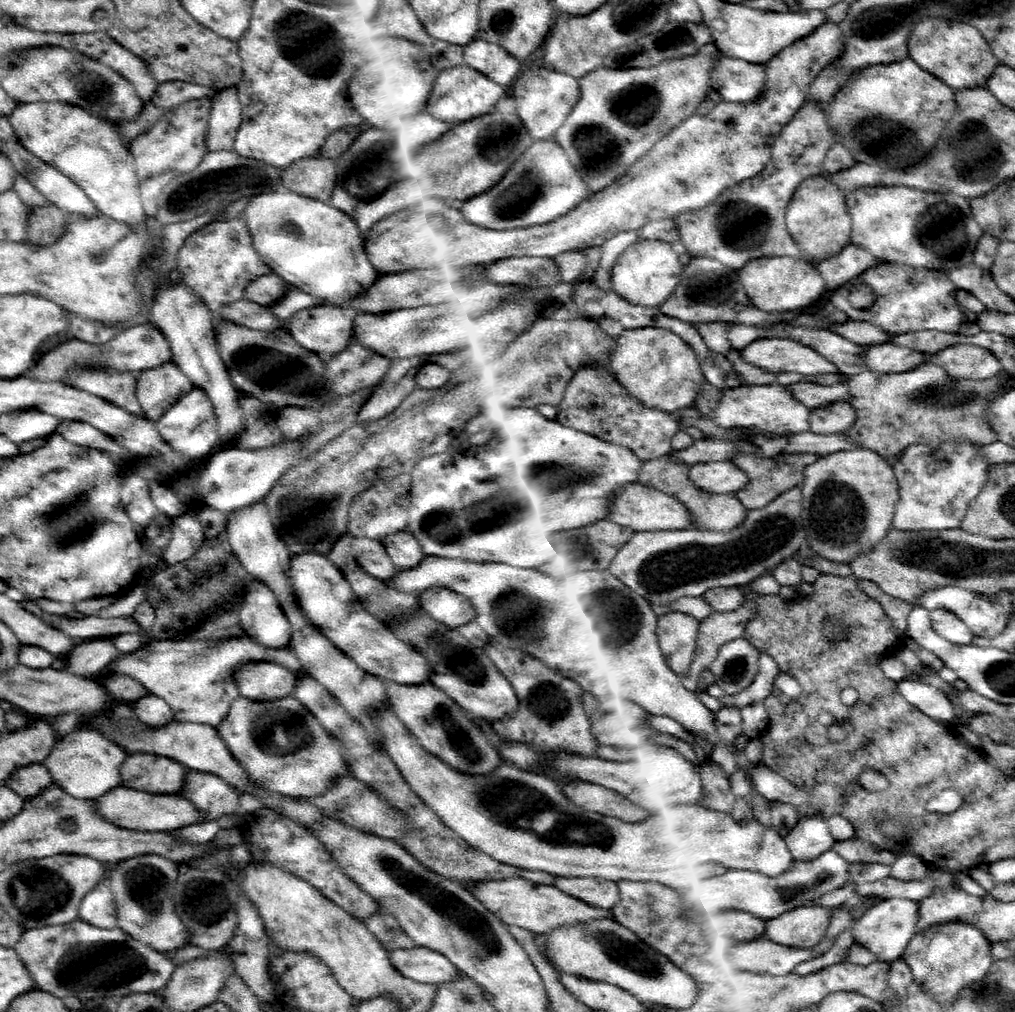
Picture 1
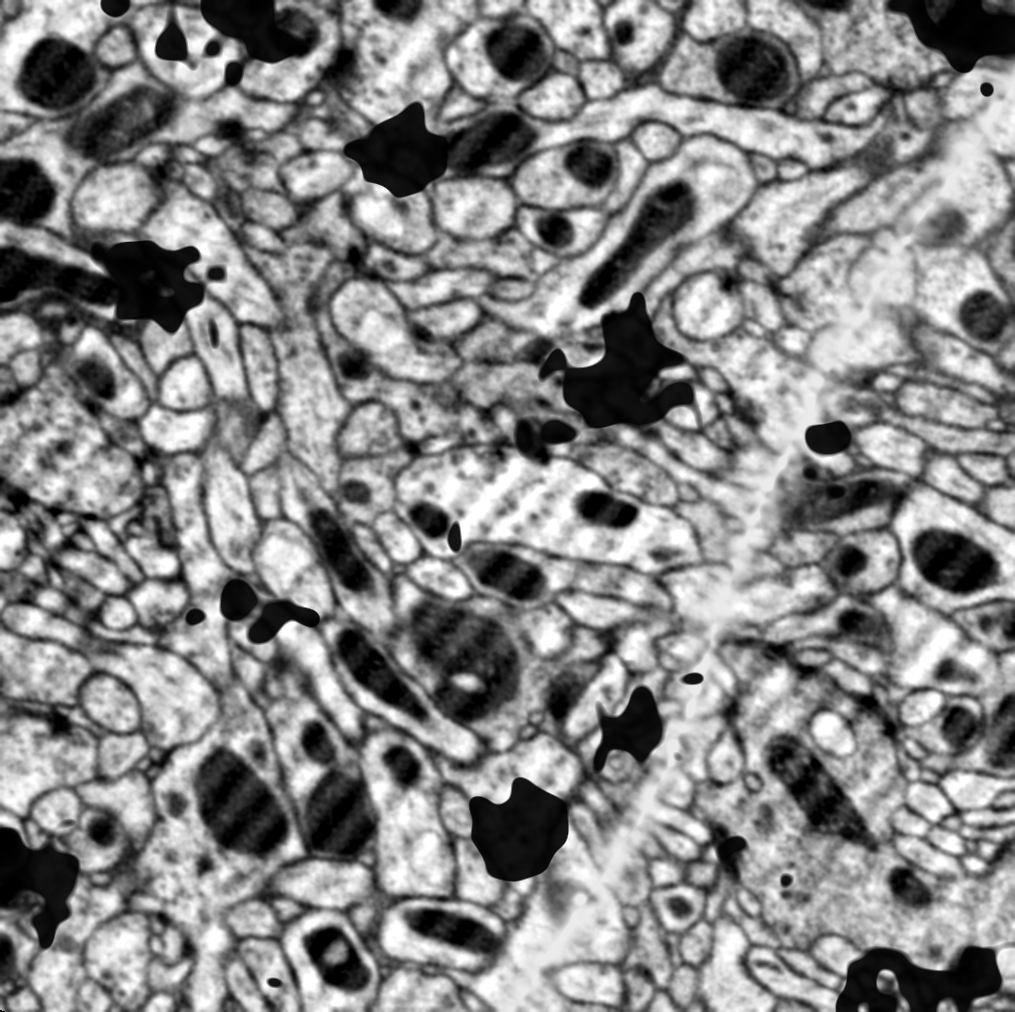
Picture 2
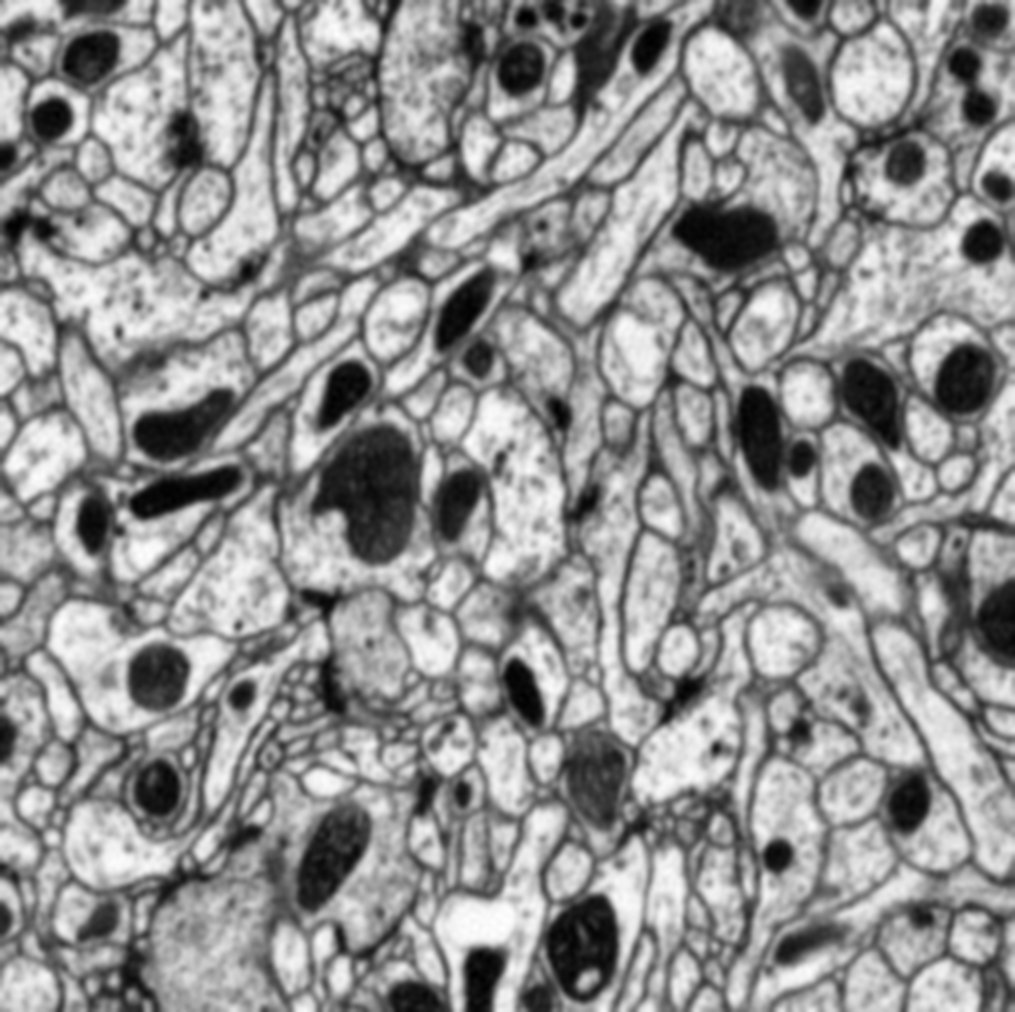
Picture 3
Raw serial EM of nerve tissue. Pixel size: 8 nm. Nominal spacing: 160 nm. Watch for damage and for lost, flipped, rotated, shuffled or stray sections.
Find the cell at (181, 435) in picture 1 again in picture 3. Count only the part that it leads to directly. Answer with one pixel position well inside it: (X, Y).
(516, 160)

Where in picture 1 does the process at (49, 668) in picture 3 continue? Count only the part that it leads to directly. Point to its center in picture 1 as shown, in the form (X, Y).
(768, 957)

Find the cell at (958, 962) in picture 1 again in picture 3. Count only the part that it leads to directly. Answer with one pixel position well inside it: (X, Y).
(27, 991)

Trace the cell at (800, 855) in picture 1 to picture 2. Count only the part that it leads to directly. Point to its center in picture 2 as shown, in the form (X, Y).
(727, 988)

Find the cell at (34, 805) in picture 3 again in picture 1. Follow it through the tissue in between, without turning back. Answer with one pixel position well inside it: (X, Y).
(803, 927)

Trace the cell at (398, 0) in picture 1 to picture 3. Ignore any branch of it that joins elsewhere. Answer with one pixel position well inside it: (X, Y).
(1006, 338)

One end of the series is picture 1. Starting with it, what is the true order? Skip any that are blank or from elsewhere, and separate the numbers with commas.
1, 2, 3

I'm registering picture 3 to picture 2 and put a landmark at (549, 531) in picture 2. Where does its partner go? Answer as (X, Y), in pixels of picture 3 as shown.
(507, 555)

